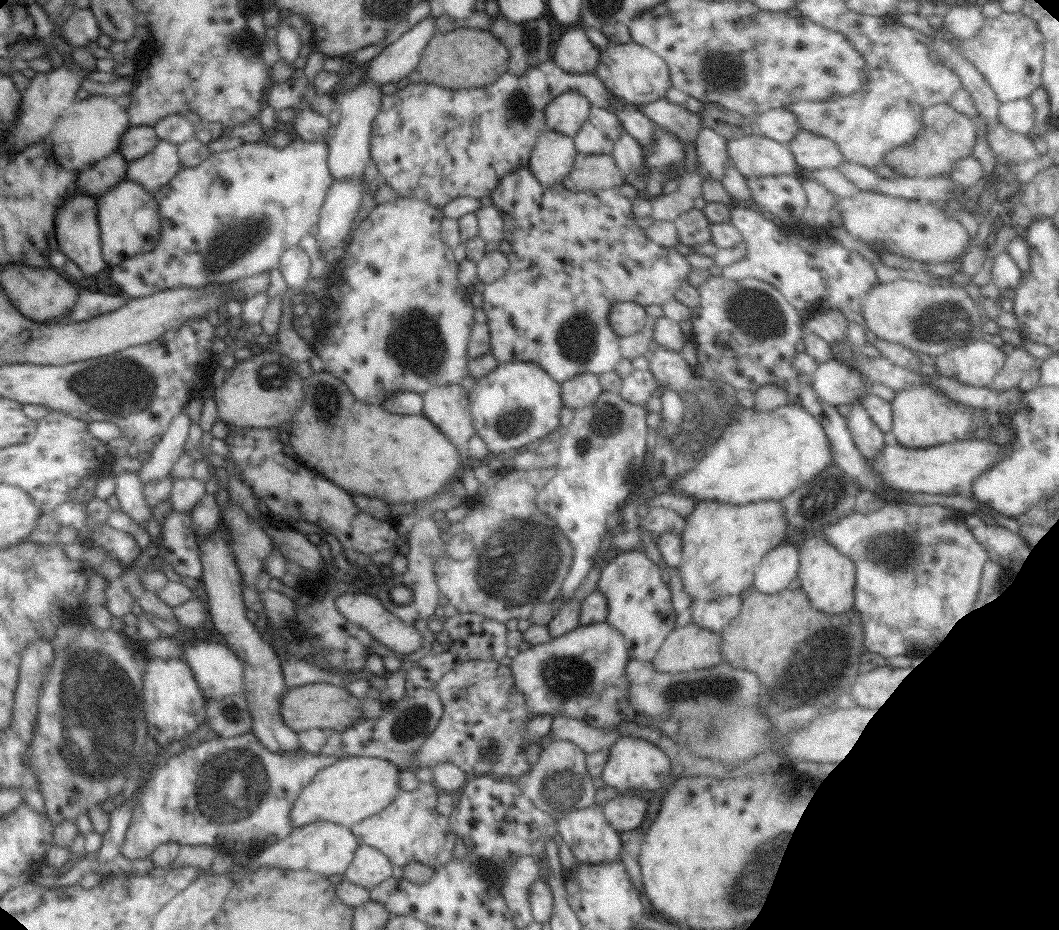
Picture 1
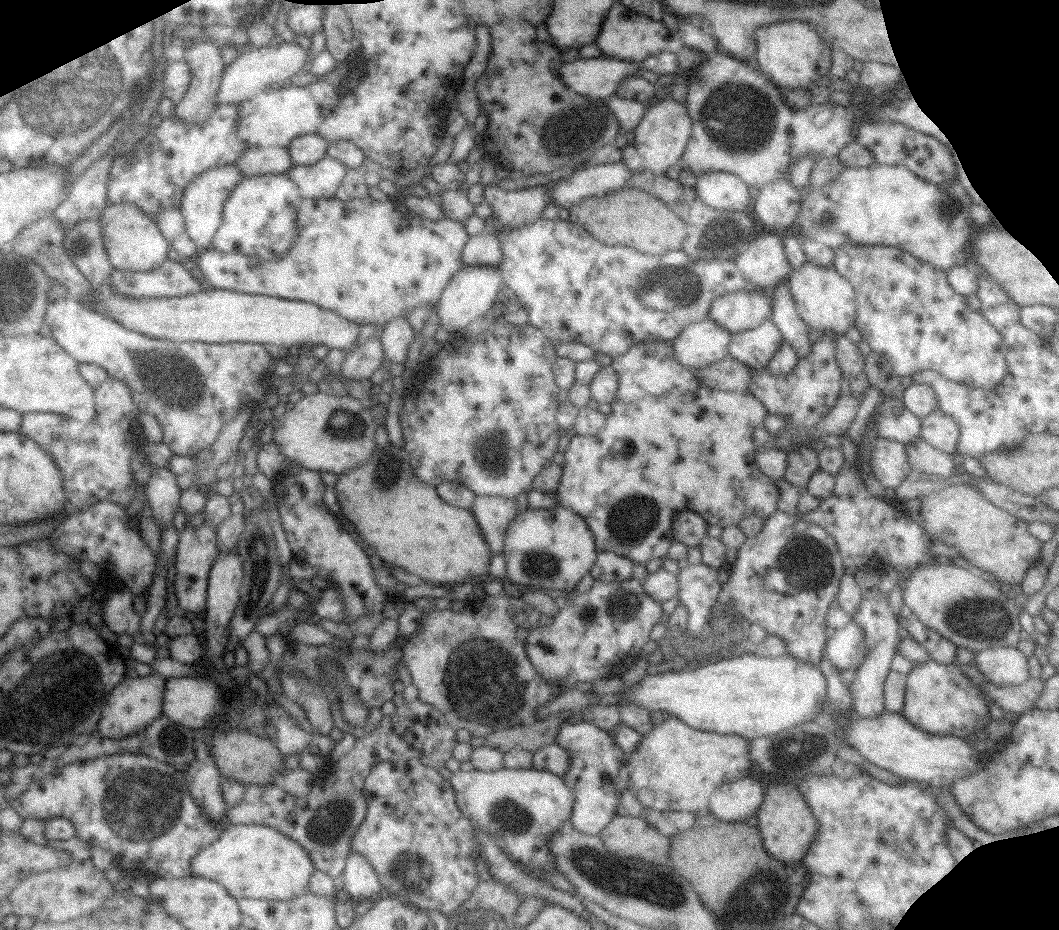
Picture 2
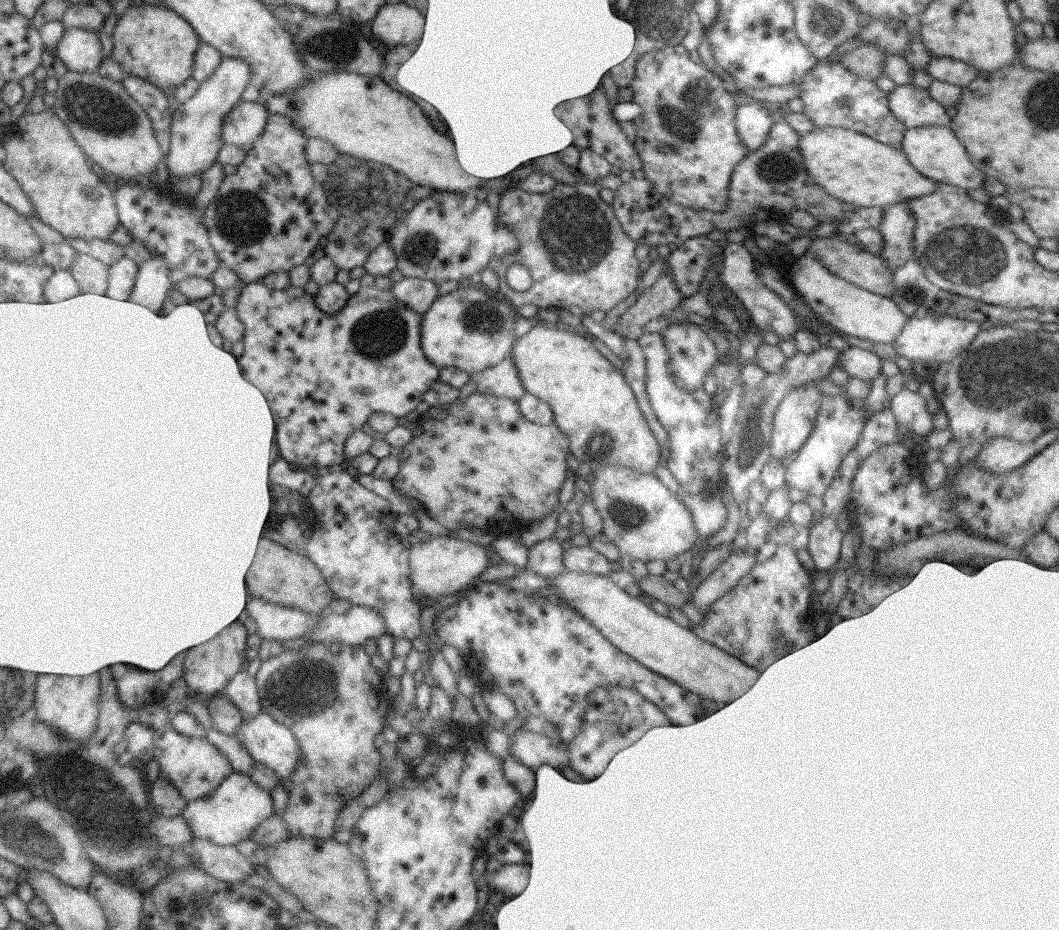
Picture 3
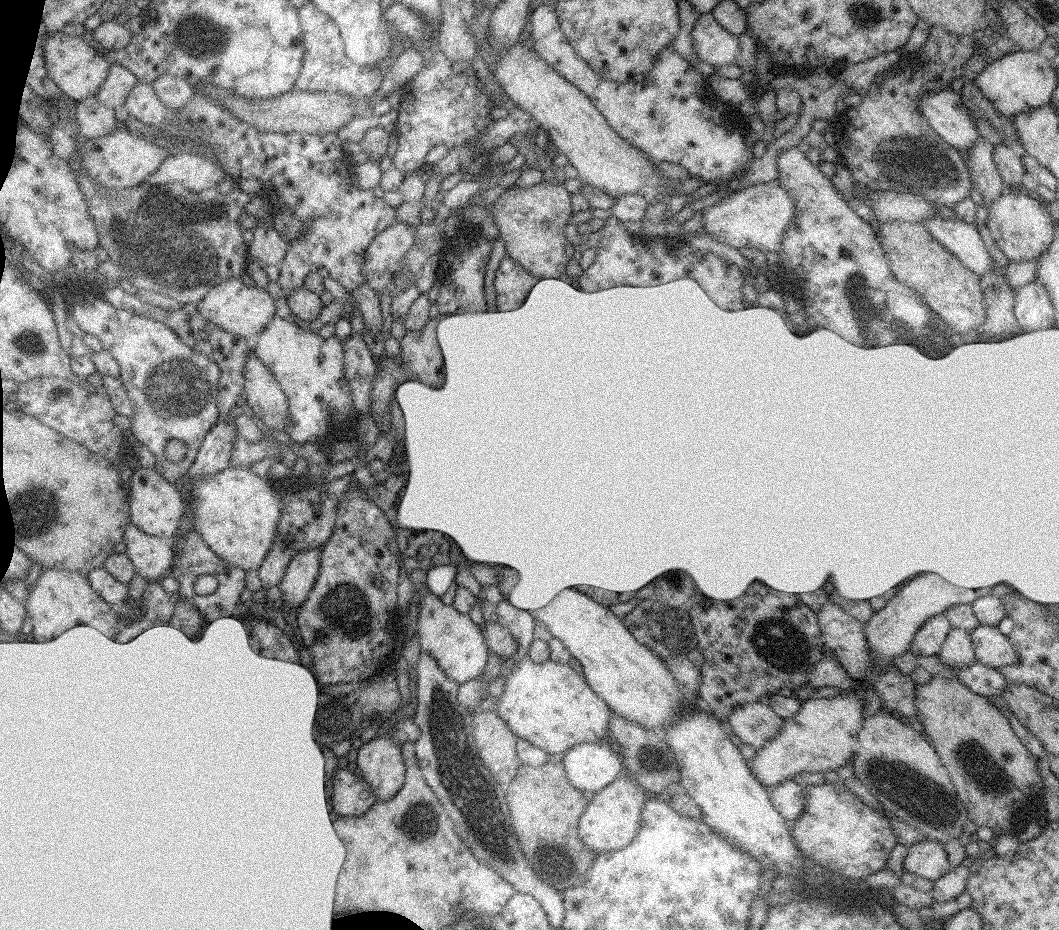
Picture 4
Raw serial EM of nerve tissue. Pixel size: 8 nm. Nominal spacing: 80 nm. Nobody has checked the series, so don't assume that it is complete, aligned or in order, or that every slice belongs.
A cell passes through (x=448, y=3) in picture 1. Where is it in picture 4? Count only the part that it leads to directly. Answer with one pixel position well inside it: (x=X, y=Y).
(x=1021, y=224)

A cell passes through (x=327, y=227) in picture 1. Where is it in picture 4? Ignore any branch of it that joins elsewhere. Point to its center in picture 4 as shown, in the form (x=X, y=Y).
(x=750, y=219)

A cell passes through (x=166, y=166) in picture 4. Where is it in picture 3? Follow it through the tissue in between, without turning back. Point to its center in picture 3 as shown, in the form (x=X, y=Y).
(x=1002, y=457)

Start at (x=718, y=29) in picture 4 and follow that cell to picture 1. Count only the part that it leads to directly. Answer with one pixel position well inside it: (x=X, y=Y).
(x=152, y=172)

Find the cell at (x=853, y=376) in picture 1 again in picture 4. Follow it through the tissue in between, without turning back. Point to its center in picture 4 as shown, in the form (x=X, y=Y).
(x=752, y=723)

